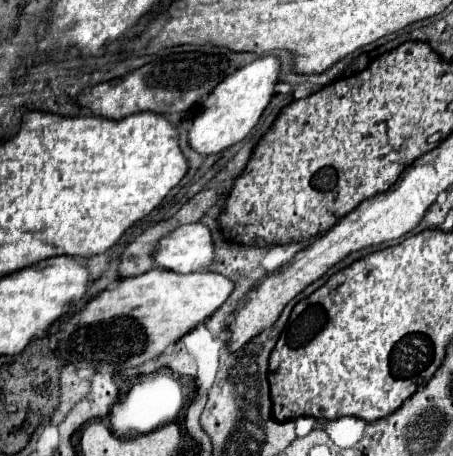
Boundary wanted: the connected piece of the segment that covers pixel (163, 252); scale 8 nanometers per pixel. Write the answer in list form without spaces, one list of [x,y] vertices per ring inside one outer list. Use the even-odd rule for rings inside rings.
[[[200,222],[178,226],[158,240],[152,256],[156,266],[164,270],[180,274],[206,270],[214,260],[210,230]]]

